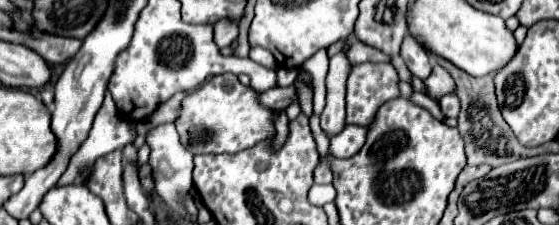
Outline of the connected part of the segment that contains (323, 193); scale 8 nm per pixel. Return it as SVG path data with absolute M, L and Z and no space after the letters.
M313 185L309 189L309 201L319 207L333 203L335 201L335 187L333 185Z

